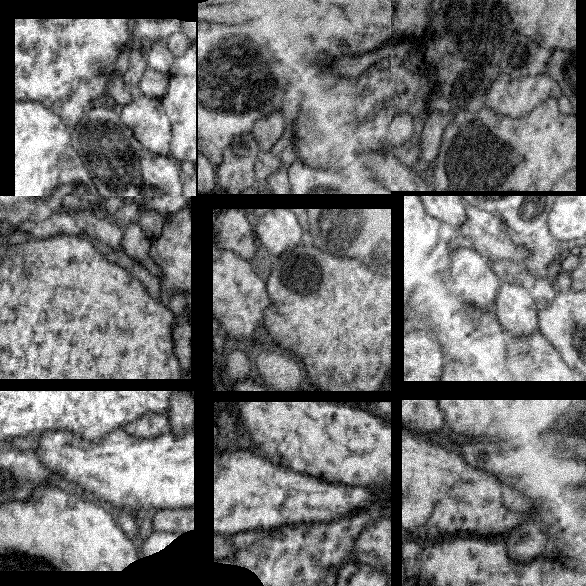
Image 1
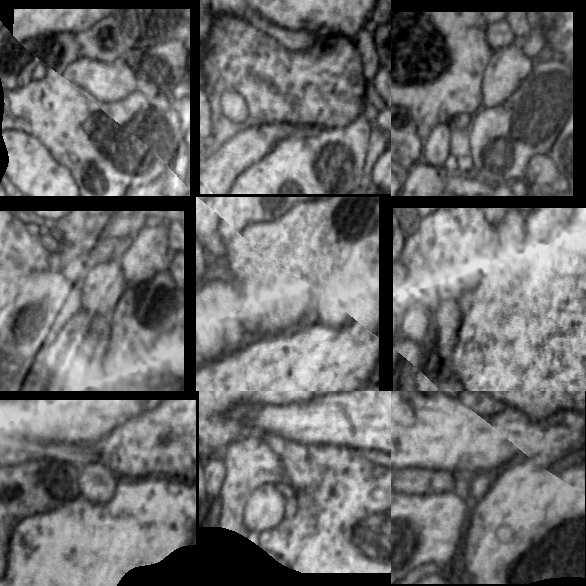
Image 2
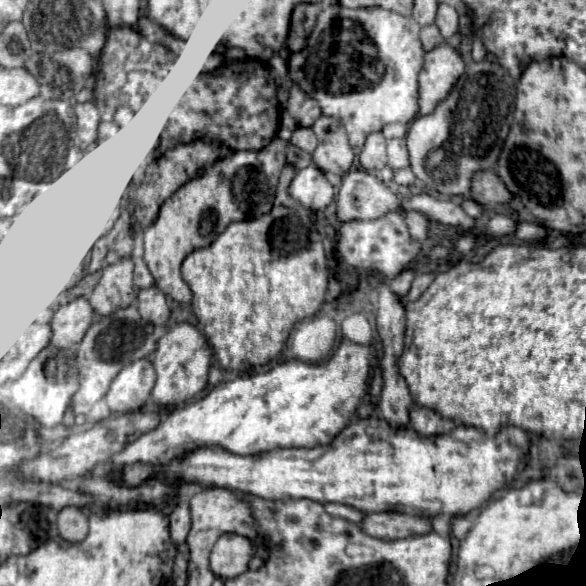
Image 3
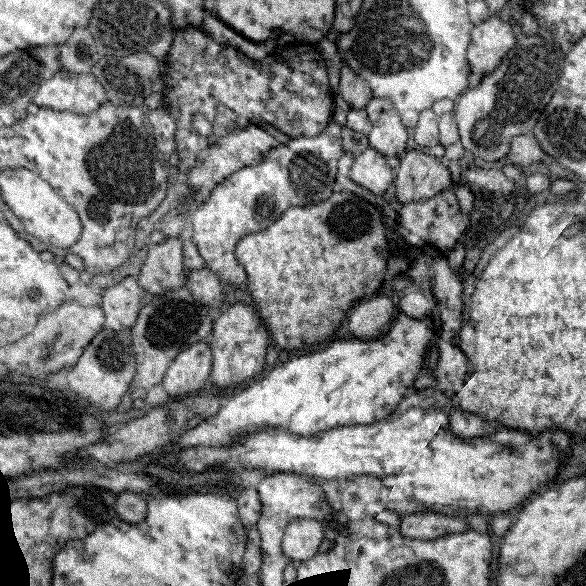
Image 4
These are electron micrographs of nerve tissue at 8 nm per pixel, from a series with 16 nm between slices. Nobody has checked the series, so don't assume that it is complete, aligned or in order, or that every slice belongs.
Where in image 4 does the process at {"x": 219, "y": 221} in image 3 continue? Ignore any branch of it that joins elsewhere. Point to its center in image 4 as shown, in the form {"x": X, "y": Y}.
{"x": 302, "y": 172}

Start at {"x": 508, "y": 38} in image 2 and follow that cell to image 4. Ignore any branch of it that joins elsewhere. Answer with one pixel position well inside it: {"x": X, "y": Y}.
{"x": 478, "y": 11}

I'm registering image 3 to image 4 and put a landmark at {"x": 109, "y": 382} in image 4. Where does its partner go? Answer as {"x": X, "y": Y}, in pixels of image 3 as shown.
{"x": 53, "y": 396}

